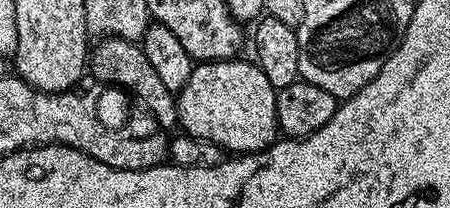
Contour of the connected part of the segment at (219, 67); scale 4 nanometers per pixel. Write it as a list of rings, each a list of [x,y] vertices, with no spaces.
[[[237,57],[196,63],[190,81],[176,95],[176,118],[183,134],[216,143],[225,152],[264,151],[278,138],[276,93],[255,61],[247,63],[244,57]]]

